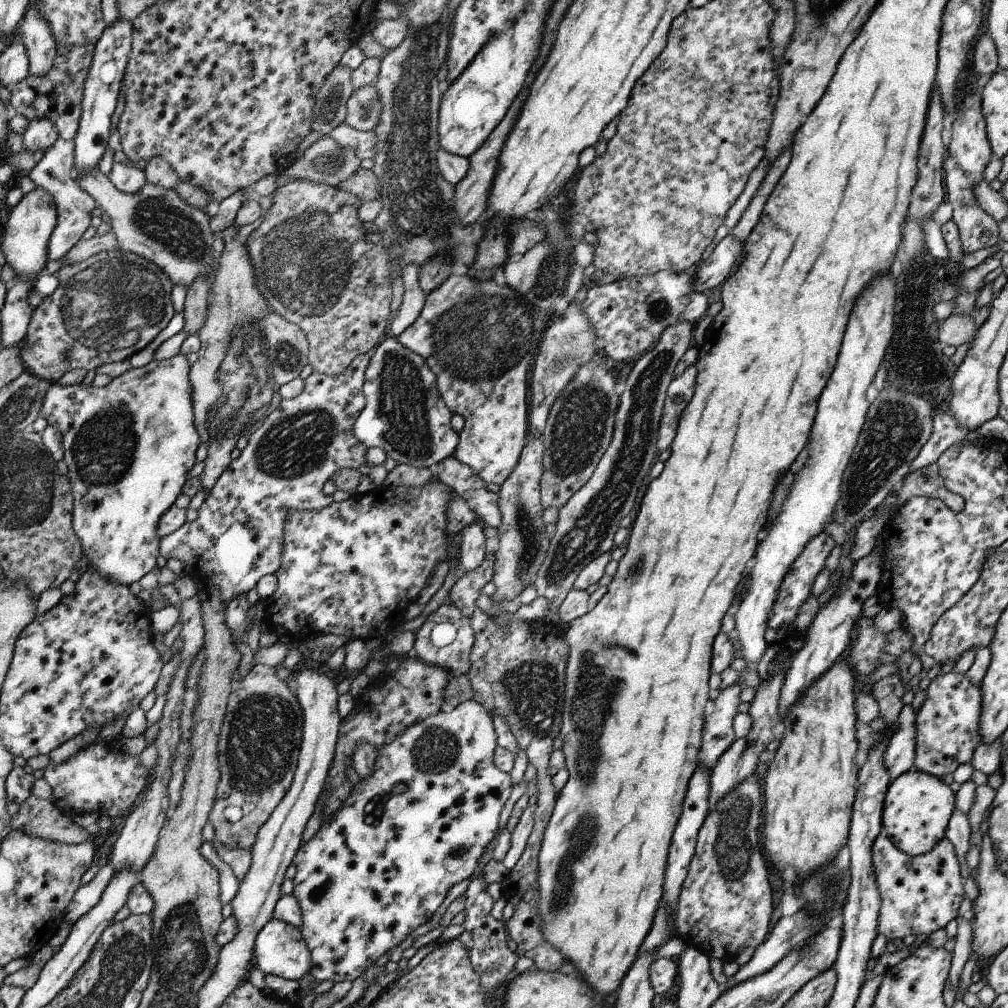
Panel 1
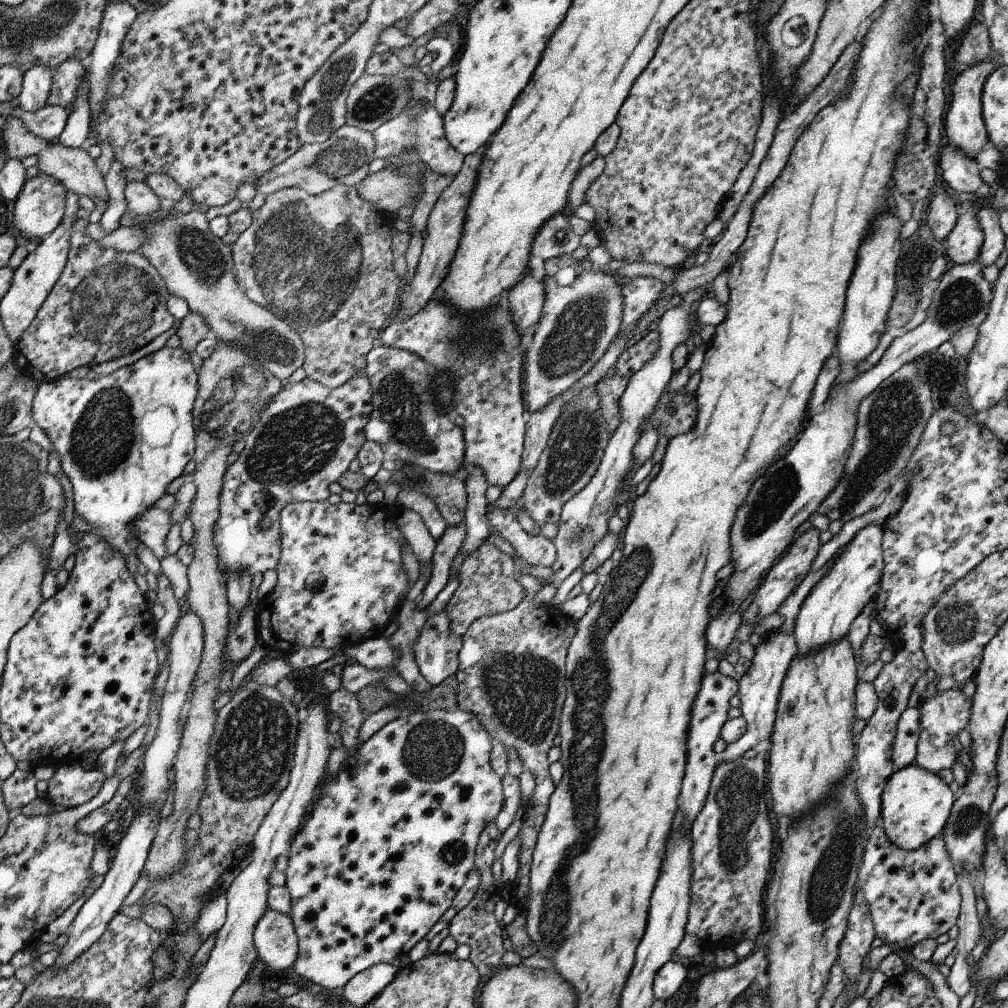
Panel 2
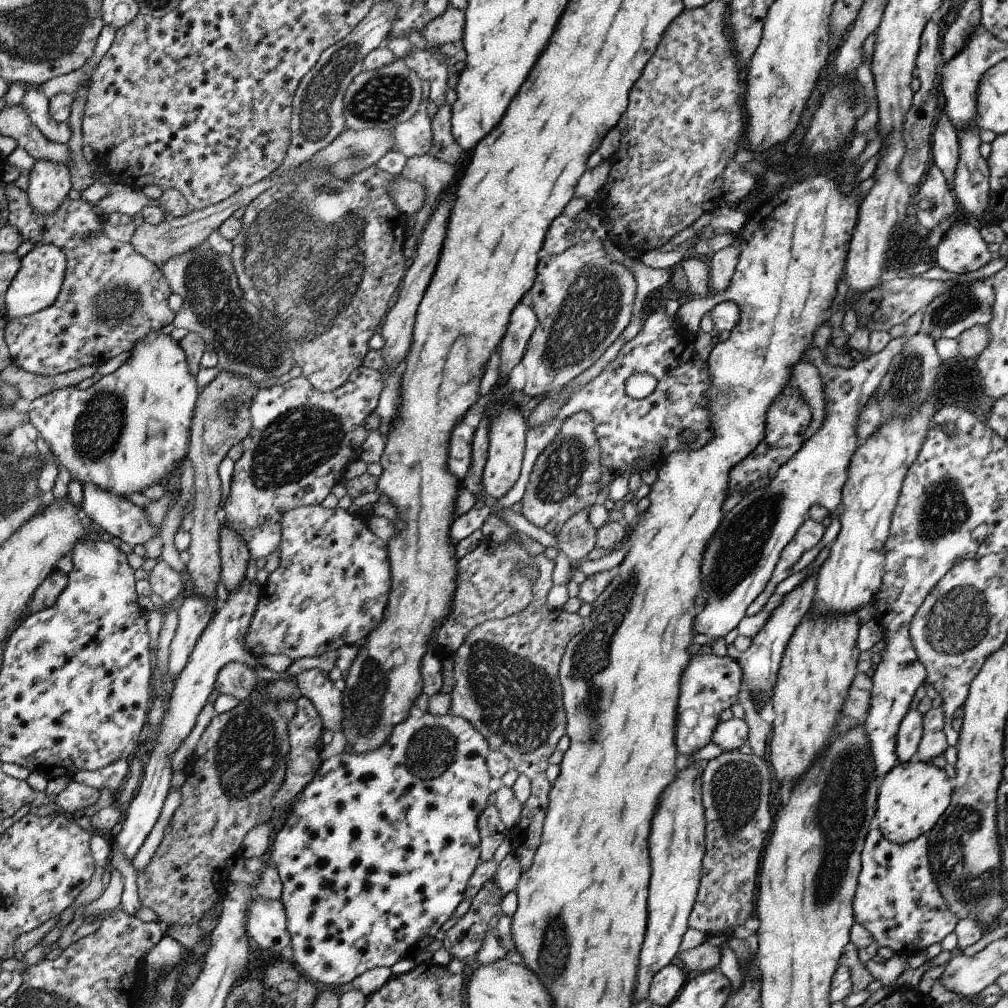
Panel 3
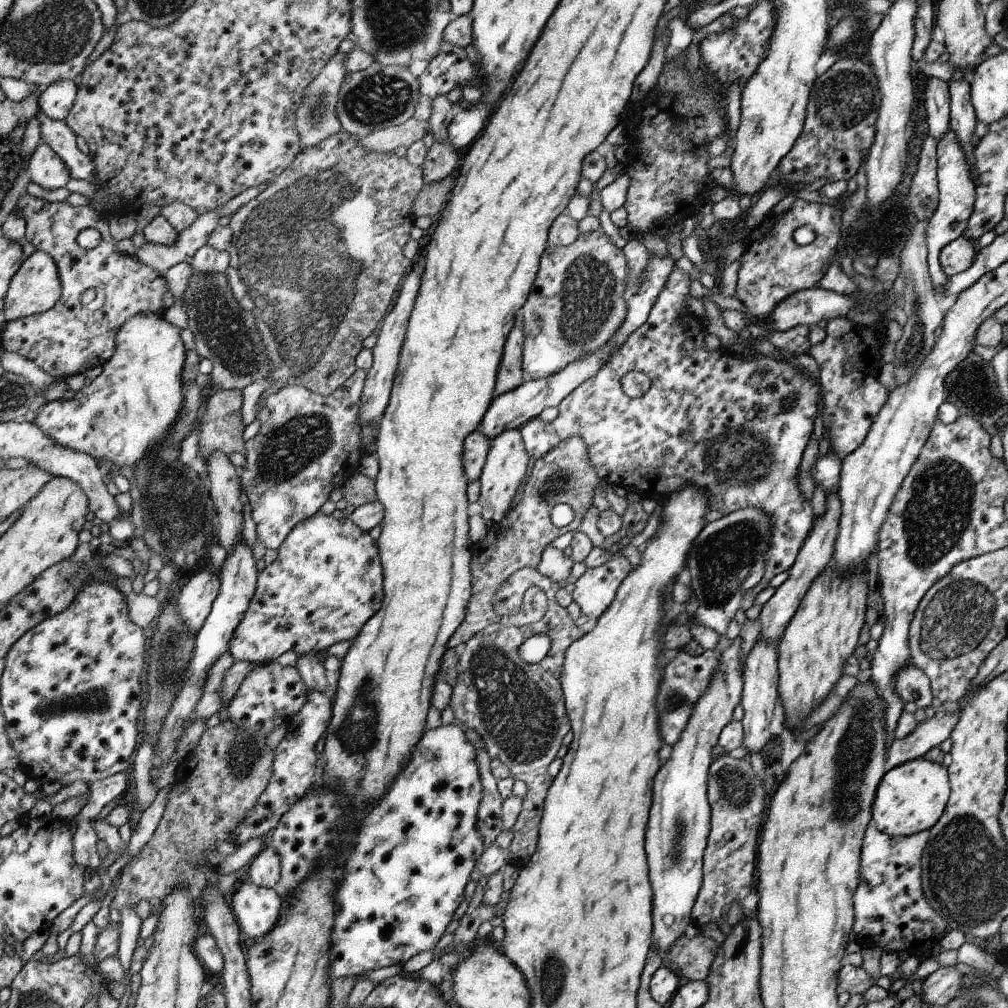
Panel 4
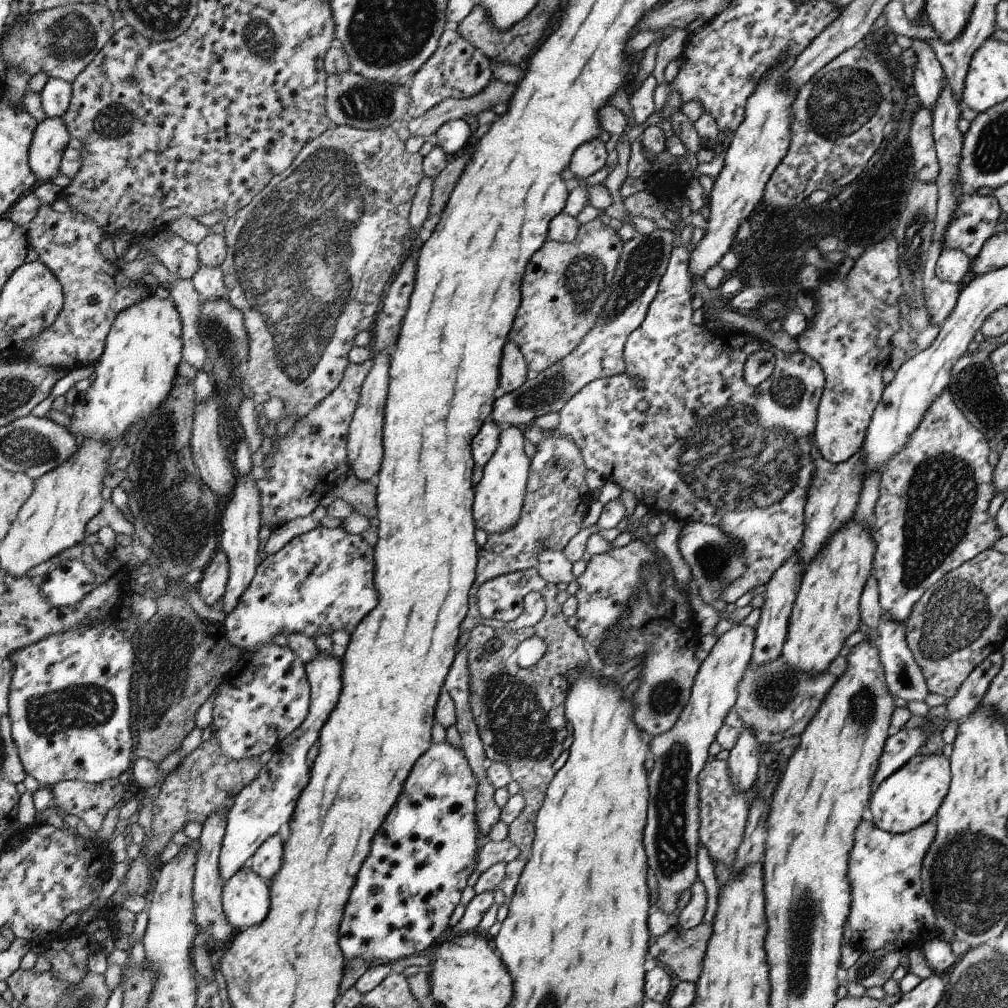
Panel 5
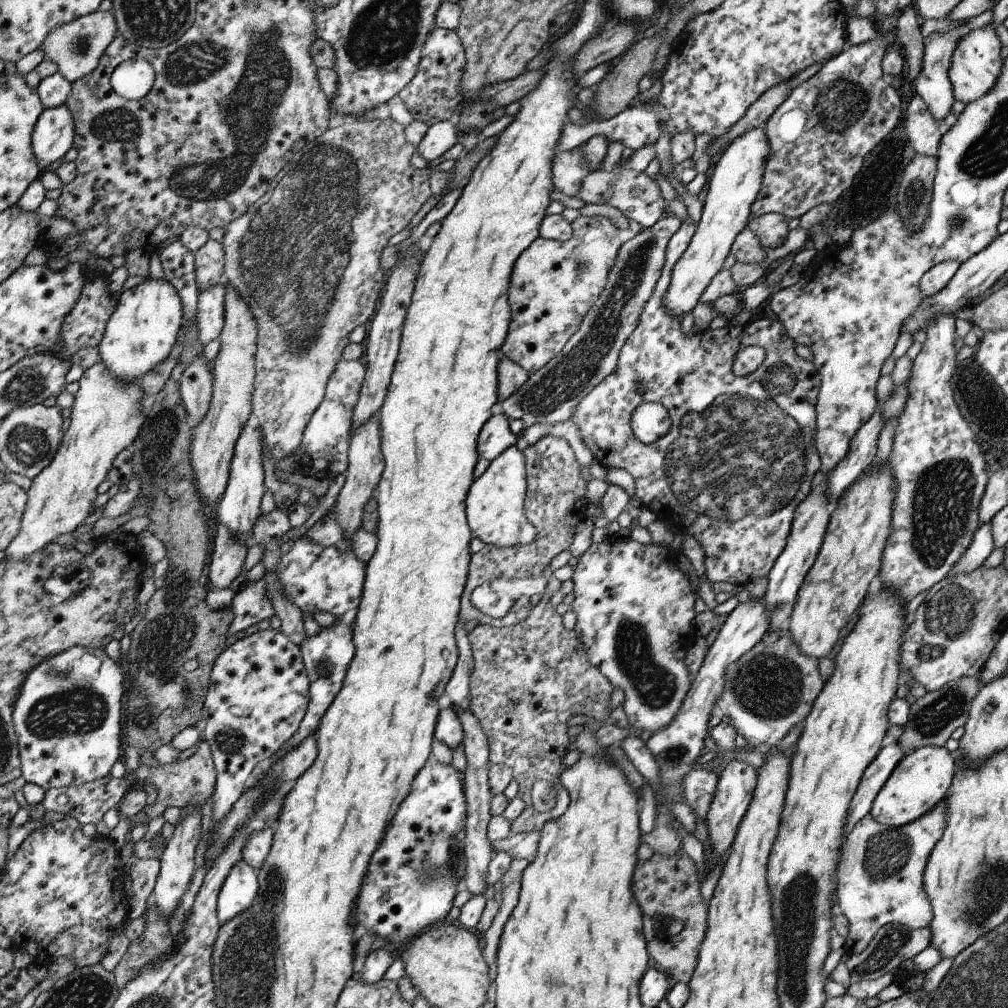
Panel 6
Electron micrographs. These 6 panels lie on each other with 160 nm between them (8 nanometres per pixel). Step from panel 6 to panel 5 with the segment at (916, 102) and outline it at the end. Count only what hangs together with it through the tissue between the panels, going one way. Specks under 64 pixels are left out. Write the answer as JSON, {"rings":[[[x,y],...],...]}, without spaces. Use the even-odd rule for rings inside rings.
{"rings":[[[921,106],[912,117],[908,140],[912,148],[915,178],[934,183],[938,178],[940,167],[932,123],[931,110]]]}

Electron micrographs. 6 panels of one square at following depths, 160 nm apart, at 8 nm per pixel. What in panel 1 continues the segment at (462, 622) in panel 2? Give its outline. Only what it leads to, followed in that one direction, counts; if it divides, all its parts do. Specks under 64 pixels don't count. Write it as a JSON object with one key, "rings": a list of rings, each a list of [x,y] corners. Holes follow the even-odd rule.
{"rings":[[[488,552],[484,561],[474,572],[465,572],[452,586],[449,597],[464,616],[471,618],[476,610],[476,600],[482,594],[482,589],[492,581],[494,575],[494,552]]]}

